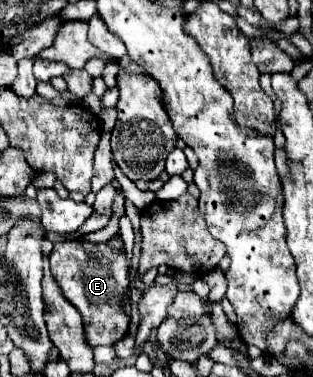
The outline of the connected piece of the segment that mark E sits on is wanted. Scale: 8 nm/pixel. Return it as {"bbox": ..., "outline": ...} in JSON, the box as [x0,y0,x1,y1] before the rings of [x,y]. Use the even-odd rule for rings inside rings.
{"bbox":[50,236,130,348],"outline":[[[84,236],[54,244],[50,270],[68,302],[76,306],[84,320],[84,338],[94,348],[98,344],[116,344],[128,332],[130,316],[124,310],[128,290],[126,248],[112,248],[110,242],[90,242]]]}

